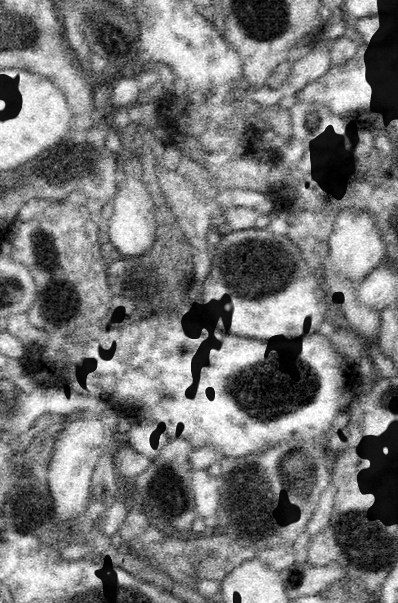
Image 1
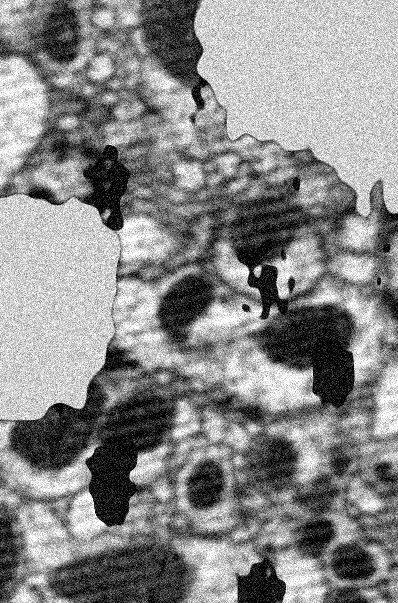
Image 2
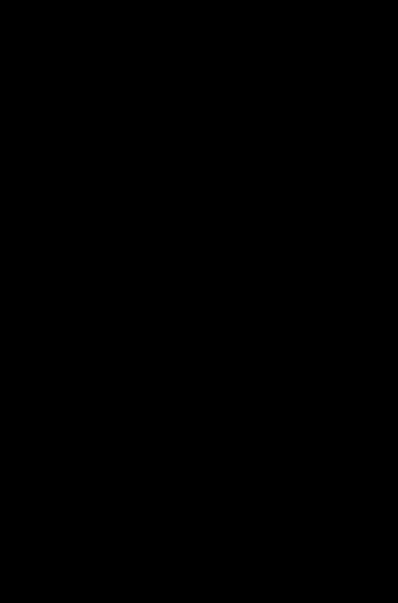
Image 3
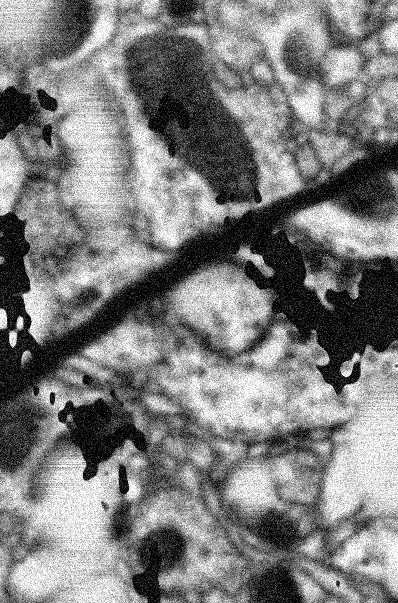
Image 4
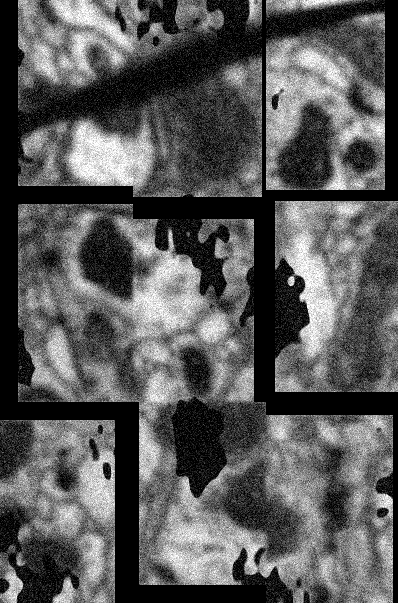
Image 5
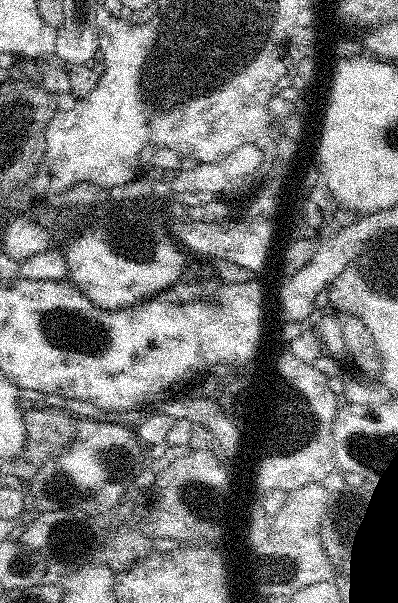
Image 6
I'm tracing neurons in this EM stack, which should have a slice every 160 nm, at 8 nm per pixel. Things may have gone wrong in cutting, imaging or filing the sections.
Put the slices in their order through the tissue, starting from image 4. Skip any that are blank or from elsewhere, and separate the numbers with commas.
4, 6, 2, 1, 5

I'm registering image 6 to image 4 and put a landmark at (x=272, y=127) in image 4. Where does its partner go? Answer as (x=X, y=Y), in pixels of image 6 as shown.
(x=110, y=54)

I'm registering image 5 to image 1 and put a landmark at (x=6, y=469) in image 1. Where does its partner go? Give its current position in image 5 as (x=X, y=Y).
(x=381, y=328)

